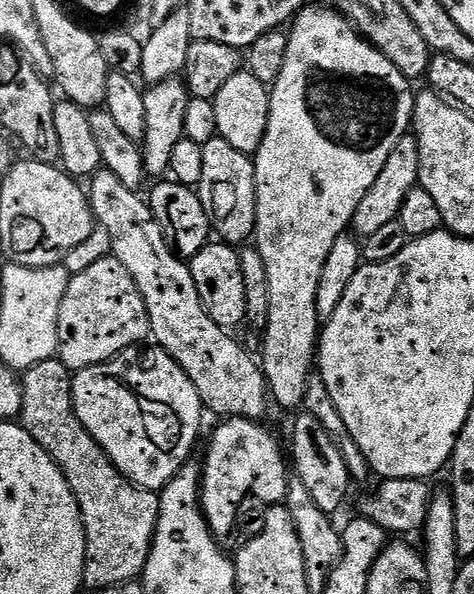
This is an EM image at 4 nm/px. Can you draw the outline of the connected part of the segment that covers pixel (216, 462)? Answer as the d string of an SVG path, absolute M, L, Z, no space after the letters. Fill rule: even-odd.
M230 417L213 434L209 444L206 460L203 460L202 480L201 480L201 508L209 522L209 528L213 535L219 540L224 540L235 528L241 504L245 498L256 488L261 499L267 504L277 504L284 501L289 493L289 481L291 472L287 461L287 456L283 454L282 443L273 444L277 436L271 440L269 438L273 432L265 436L269 428L261 432L262 423L249 420L245 417Z

